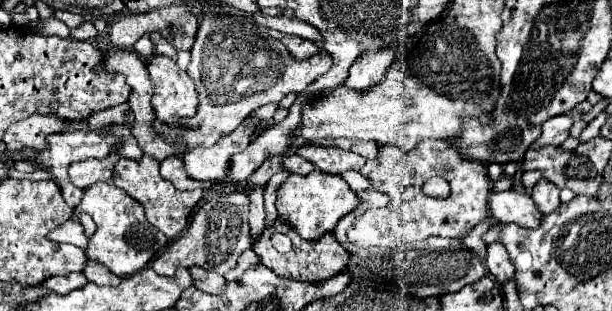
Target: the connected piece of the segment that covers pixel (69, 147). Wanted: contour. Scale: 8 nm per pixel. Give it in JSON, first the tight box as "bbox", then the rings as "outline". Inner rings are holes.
{"bbox":[25,125,143,209],"outline":[[[115,125],[115,127],[111,129],[111,133],[107,133],[105,137],[99,135],[97,131],[63,131],[63,133],[57,133],[57,135],[49,135],[45,151],[41,151],[41,153],[25,151],[25,153],[31,157],[31,163],[41,165],[43,169],[47,169],[49,173],[53,173],[53,175],[59,179],[61,189],[63,189],[65,203],[67,203],[71,209],[75,209],[75,207],[79,205],[81,197],[83,197],[83,189],[77,189],[77,187],[73,187],[73,185],[69,183],[69,179],[67,179],[67,169],[69,169],[69,165],[75,163],[75,161],[85,161],[85,159],[103,159],[103,157],[111,155],[111,145],[117,143],[117,141],[123,143],[123,149],[119,149],[117,153],[123,153],[125,157],[135,159],[135,161],[143,157],[143,151],[139,149],[137,143],[133,143],[131,131],[129,131],[127,125]]]}

